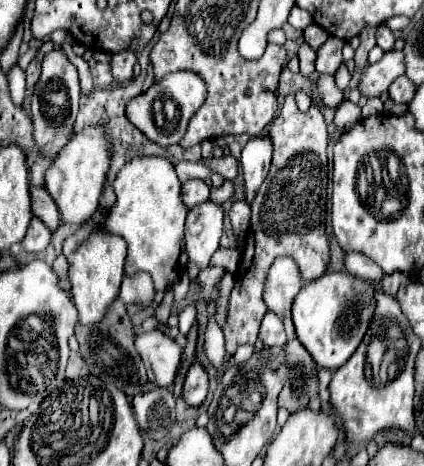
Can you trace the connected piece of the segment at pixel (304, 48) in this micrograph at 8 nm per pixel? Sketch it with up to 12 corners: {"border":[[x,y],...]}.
{"border":[[304,42],[298,50],[300,74],[314,72],[316,52]]}

